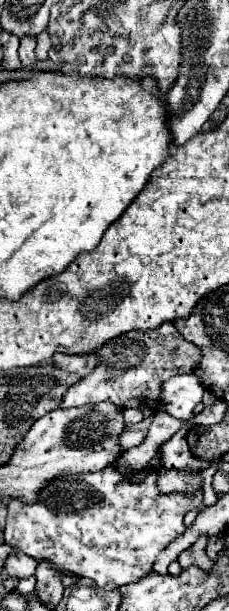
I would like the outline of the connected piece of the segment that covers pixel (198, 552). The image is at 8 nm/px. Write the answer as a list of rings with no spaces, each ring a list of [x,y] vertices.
[[[201,536],[188,550],[180,553],[178,562],[183,569],[196,565],[206,573],[211,571],[213,562],[206,555],[208,540],[208,536]]]

